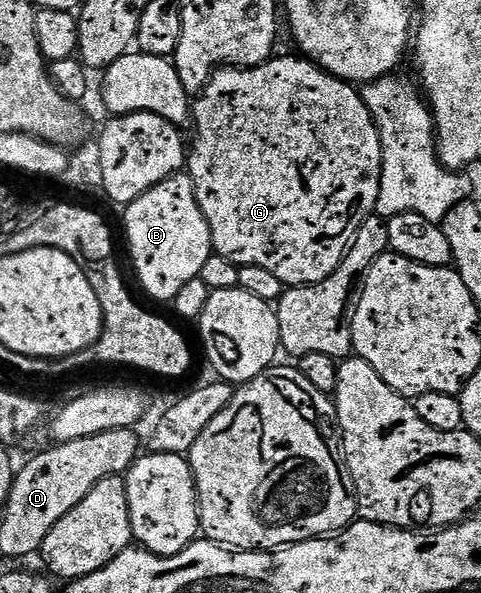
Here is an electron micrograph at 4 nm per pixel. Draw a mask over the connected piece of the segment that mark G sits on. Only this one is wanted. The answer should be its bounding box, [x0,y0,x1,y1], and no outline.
[186,55,383,287]

